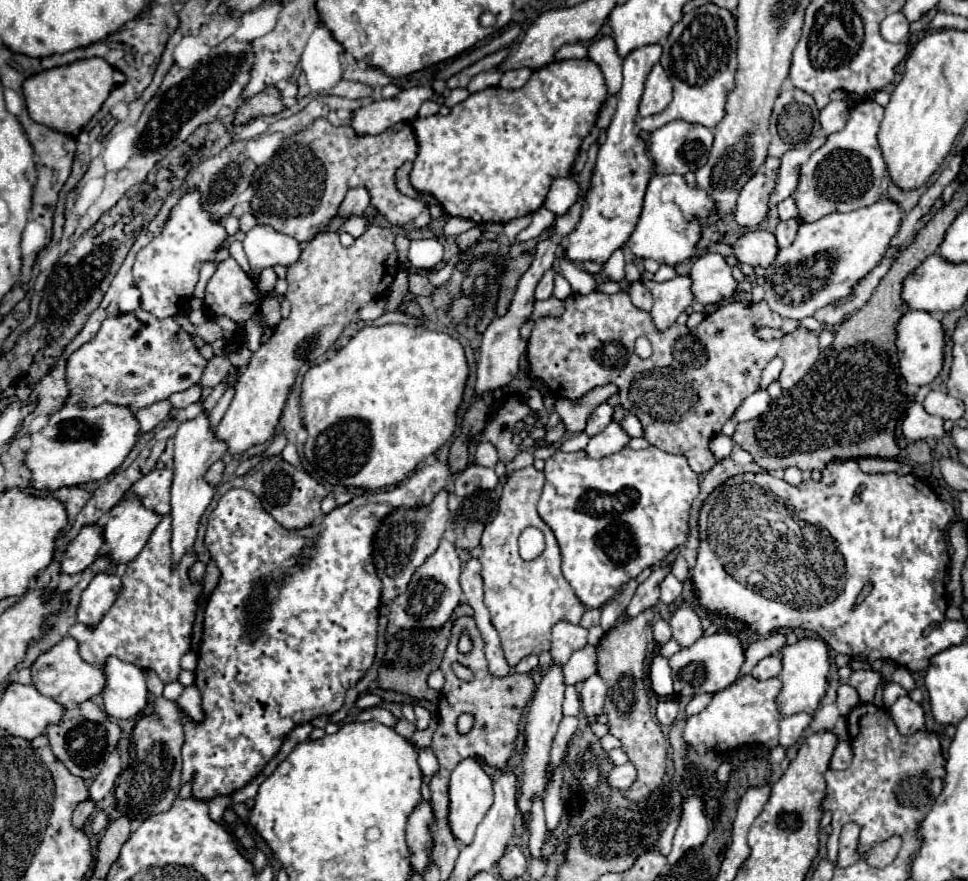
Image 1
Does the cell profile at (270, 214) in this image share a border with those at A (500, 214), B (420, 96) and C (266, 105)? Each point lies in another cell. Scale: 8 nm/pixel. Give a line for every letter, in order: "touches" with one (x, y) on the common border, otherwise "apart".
A: touches (416, 141)
B: touches (377, 133)
C: apart

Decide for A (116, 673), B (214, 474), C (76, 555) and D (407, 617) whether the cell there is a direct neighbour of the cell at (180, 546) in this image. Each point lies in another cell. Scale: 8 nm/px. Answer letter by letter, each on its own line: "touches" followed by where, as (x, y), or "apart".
A: apart
B: touches (206, 470)
C: apart
D: apart

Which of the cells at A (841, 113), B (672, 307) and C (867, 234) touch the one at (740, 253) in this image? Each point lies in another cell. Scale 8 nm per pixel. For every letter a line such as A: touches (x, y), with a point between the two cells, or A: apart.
A: apart
B: apart
C: touches (774, 258)

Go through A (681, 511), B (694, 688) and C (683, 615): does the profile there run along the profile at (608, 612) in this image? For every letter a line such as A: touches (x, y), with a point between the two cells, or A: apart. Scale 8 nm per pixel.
A: touches (618, 592)
B: apart
C: apart

